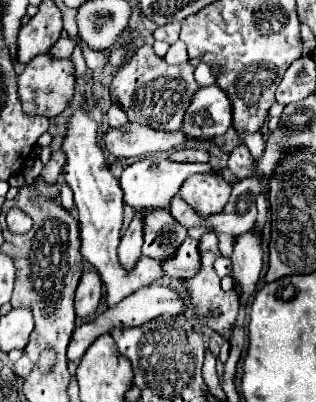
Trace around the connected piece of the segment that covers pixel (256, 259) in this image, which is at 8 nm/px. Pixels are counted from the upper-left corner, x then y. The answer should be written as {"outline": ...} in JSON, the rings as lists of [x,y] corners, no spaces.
{"outline":[[[242,233],[236,237],[234,253],[232,253],[232,265],[234,265],[234,279],[240,285],[240,303],[246,305],[248,297],[256,291],[258,277],[264,265],[262,259],[262,247],[260,247],[260,237],[254,233]]]}

